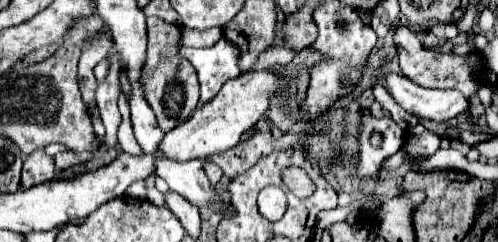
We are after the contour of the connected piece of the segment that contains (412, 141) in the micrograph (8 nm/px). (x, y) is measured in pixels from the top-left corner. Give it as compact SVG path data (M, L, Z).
M422 124L414 126L414 128L406 134L404 150L406 150L406 154L410 154L412 158L432 156L438 148L440 148L440 136L428 132Z

